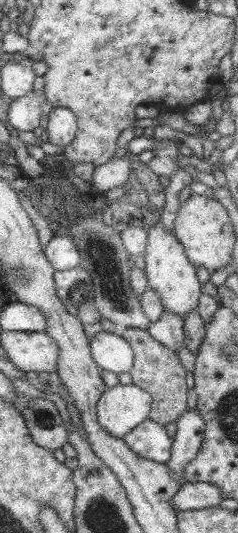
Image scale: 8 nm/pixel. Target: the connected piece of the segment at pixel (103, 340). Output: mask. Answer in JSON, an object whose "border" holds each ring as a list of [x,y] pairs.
{"border":[[[101,331],[91,340],[92,355],[104,370],[128,373],[135,366],[135,351],[124,337]]]}

